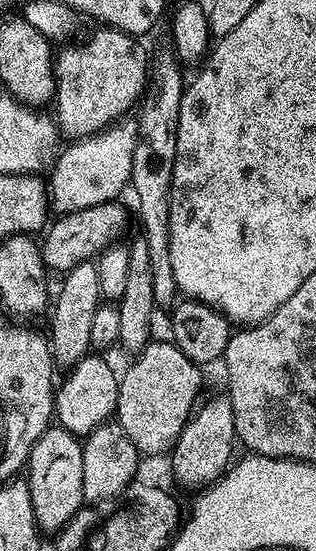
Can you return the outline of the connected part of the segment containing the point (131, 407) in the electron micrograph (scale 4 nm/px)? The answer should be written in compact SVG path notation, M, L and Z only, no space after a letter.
M152 340L140 354L130 359L131 367L122 371L114 417L119 427L133 440L140 455L163 454L175 445L188 418L200 401L204 371L196 366L174 342Z

